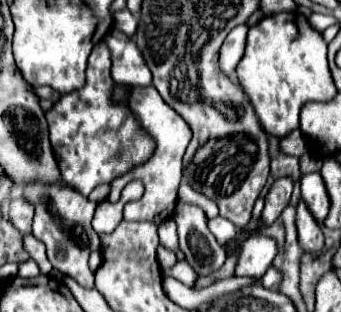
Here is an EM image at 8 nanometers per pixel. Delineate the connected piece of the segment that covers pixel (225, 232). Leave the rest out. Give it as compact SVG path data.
M225 217L209 219L209 229L223 247L225 247L225 241L231 241L231 237L237 237L237 227L231 221L227 221Z

